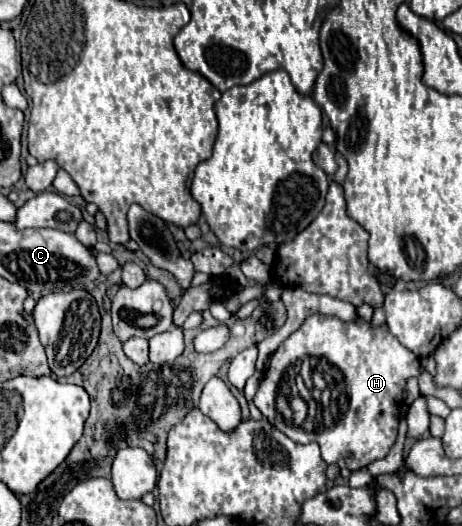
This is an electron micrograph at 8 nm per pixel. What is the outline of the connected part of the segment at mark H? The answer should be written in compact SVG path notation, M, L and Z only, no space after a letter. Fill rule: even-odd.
M312 315L304 325L294 331L272 355L266 375L254 395L254 405L262 415L284 435L296 443L316 441L326 463L346 467L350 471L362 469L374 459L388 455L396 441L398 413L404 401L406 381L420 375L418 357L408 351L390 331L388 325L374 327L370 321L356 317L354 321L342 321L334 315ZM316 357L316 369L322 373L328 389L332 391L326 403L326 415L322 415L322 431L306 431L302 427L288 425L276 409L278 385L284 371L298 359Z

